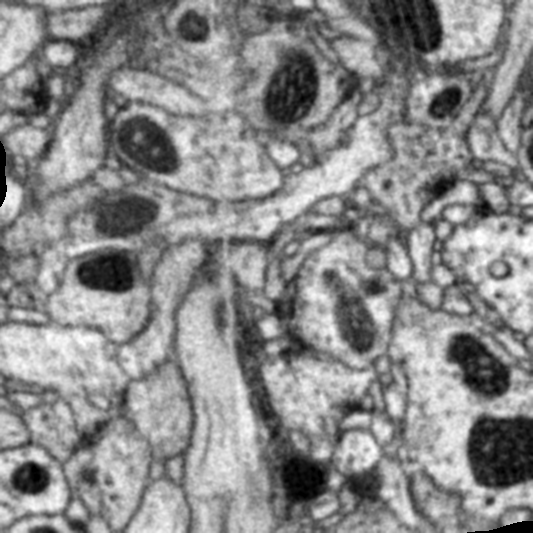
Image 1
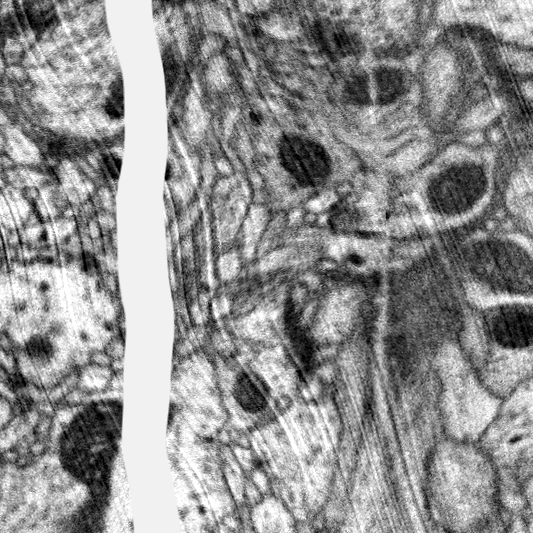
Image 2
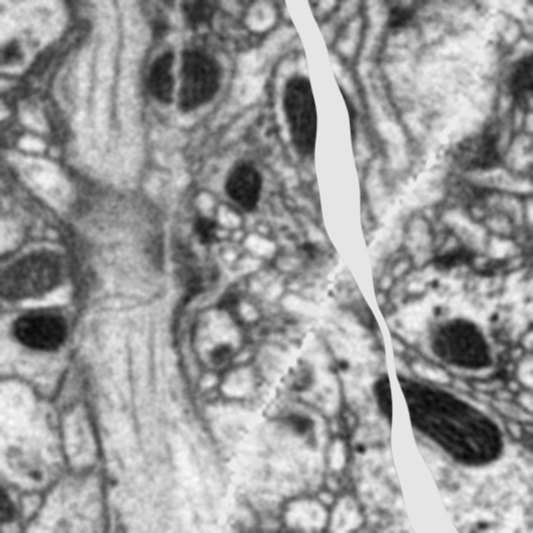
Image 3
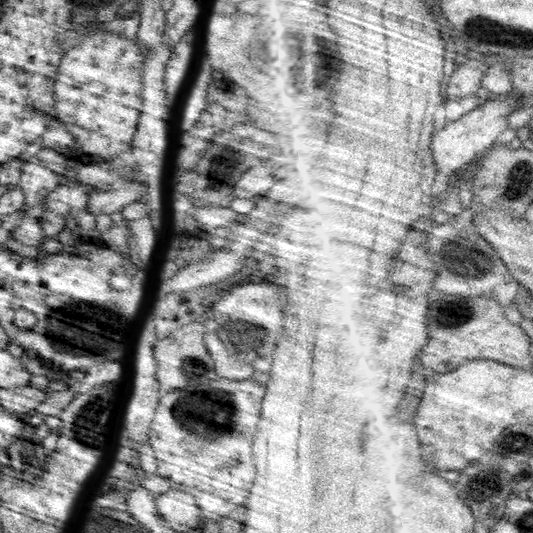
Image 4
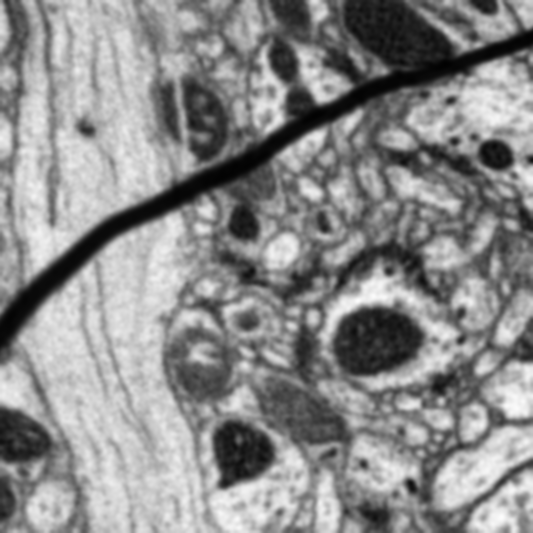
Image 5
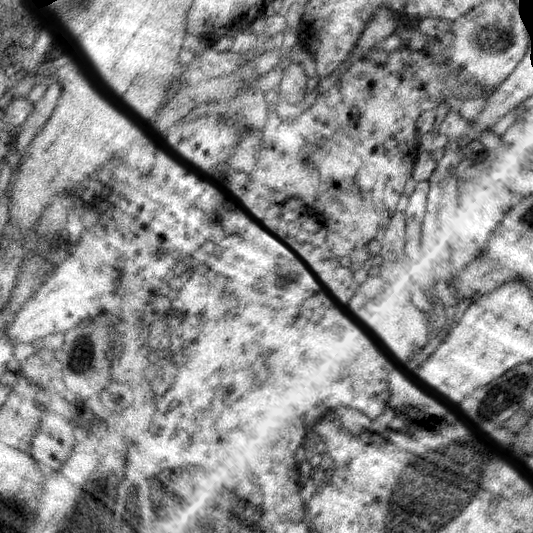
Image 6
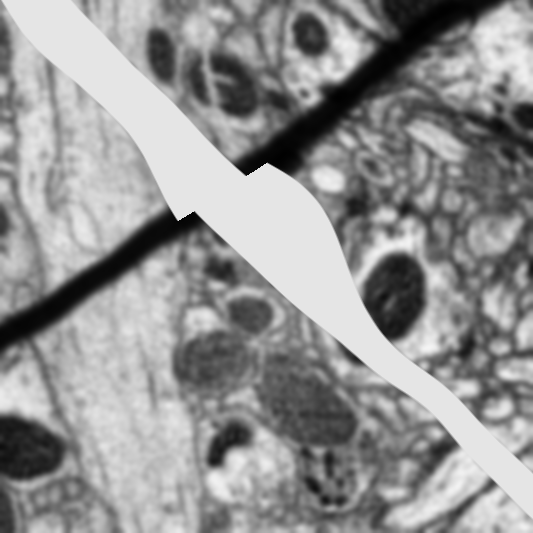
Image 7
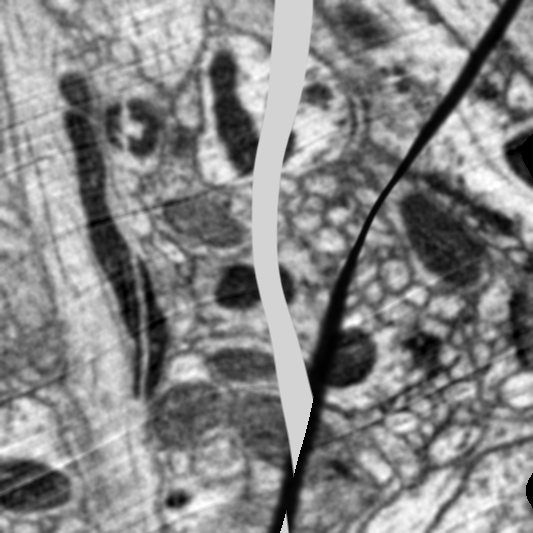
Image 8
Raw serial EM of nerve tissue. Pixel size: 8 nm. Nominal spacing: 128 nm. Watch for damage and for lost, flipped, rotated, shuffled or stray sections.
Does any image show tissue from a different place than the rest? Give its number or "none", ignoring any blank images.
6

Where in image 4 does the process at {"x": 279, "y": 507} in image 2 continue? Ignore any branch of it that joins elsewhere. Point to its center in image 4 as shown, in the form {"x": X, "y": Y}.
{"x": 176, "y": 511}

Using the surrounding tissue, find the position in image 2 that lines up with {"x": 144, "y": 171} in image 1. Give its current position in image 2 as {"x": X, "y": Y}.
{"x": 463, "y": 220}

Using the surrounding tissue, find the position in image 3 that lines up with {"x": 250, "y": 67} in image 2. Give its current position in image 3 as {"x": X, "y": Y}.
{"x": 277, "y": 75}

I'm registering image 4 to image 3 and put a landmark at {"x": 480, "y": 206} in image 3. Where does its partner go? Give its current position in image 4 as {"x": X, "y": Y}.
{"x": 68, "y": 200}

